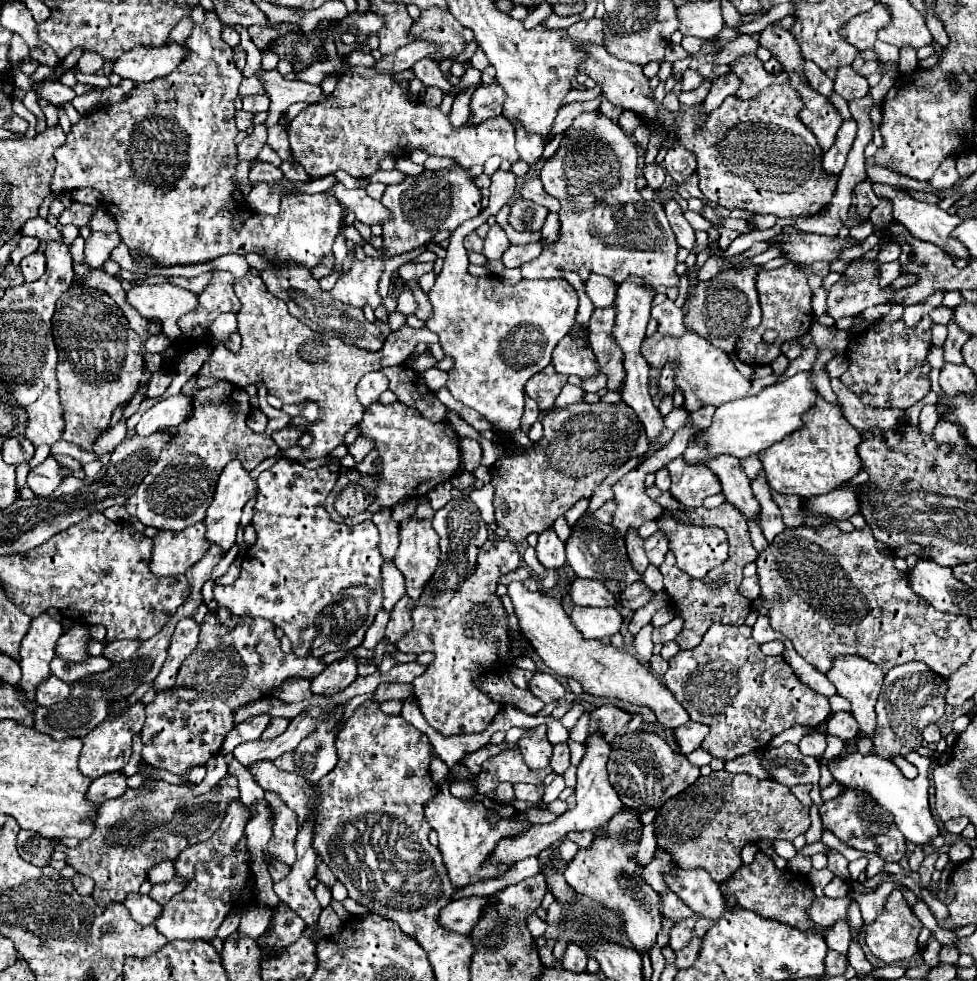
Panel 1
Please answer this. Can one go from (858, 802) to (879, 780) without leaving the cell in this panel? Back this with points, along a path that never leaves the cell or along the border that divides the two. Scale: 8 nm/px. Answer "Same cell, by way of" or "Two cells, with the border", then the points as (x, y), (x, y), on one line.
Two cells, with the border (845, 787), (858, 788), (859, 791), (869, 792), (870, 796), (879, 805), (881, 805), (882, 808), (885, 808), (886, 810)

